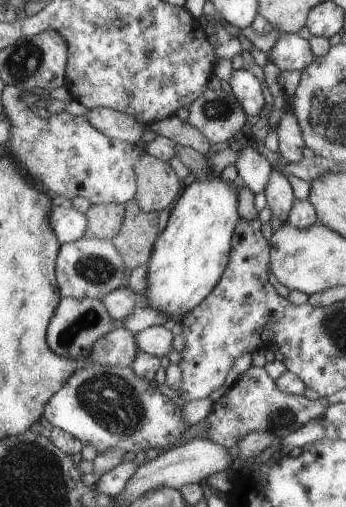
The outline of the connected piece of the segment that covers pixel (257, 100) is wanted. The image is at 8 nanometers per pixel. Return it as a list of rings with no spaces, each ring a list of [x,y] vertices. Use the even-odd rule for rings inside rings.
[[[240,68],[231,72],[232,75],[227,81],[231,87],[231,93],[238,100],[248,120],[253,122],[258,117],[264,103],[262,85],[250,70]]]

